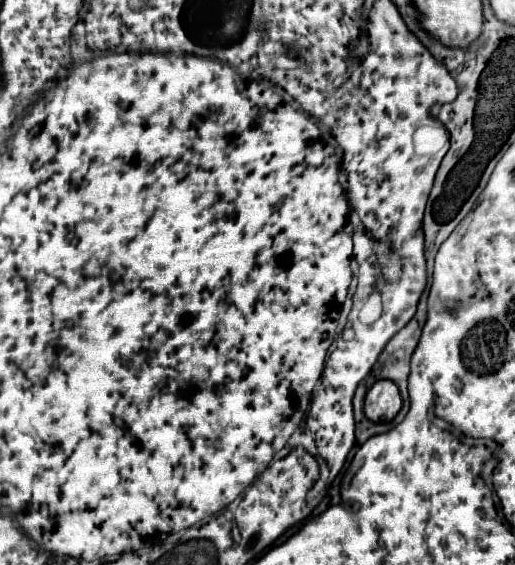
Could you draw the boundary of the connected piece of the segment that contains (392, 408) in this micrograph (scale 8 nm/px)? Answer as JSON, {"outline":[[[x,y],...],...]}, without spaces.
{"outline":[[[377,380],[365,396],[365,416],[373,422],[391,422],[401,410],[399,388],[391,380]]]}

